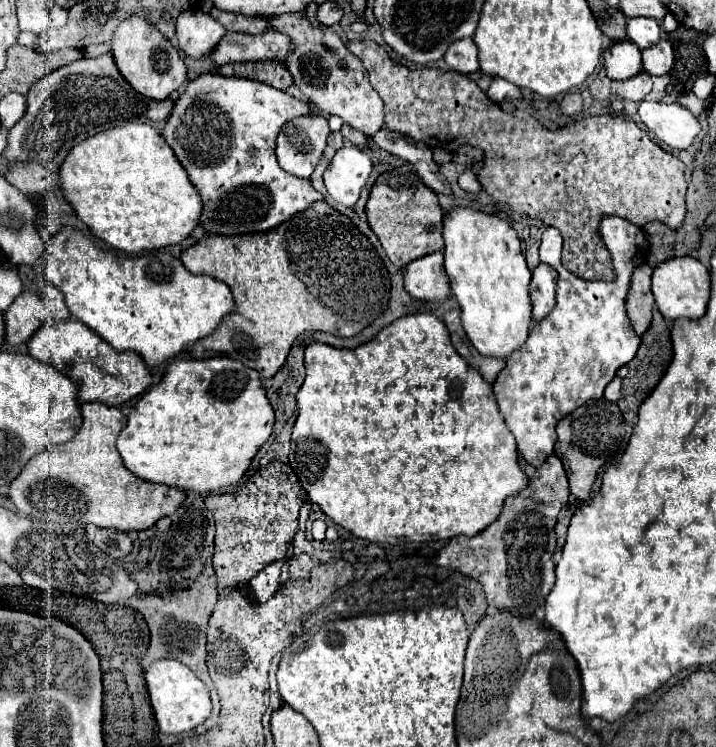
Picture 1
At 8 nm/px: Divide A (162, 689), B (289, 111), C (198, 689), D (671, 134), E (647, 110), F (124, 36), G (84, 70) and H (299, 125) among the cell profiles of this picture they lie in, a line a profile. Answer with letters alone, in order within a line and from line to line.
A C
B
D E
F
G
H

